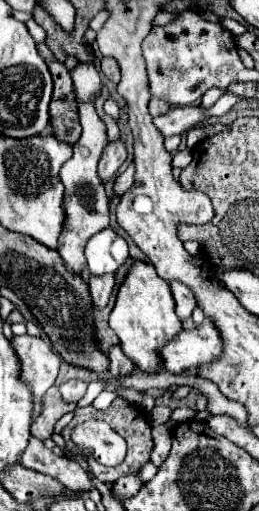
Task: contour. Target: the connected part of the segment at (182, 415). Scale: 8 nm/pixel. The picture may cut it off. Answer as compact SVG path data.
M176 407L176 409L172 411L170 421L172 421L172 423L184 423L184 421L194 419L194 415L196 415L196 413L192 413L190 407Z

